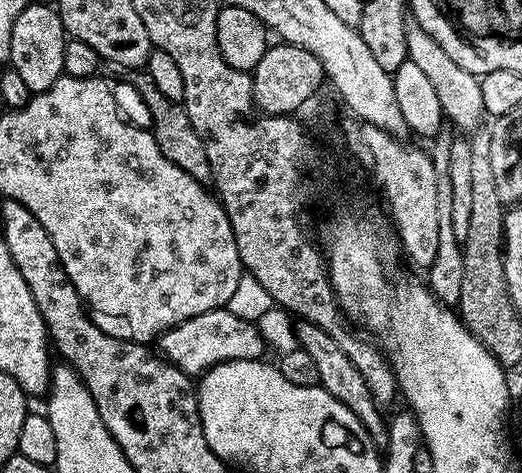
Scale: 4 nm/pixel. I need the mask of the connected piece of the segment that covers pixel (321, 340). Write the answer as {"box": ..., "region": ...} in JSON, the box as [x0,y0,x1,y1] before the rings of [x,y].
{"box":[296,320,388,446],"region":[[[301,320],[298,325],[296,343],[303,350],[307,350],[307,354],[315,362],[315,367],[319,370],[319,386],[323,390],[327,390],[327,394],[331,394],[331,398],[343,402],[343,406],[347,406],[347,410],[351,410],[351,414],[355,414],[355,418],[359,418],[359,422],[363,422],[363,426],[374,444],[384,446],[388,442],[387,416],[381,413],[384,412],[382,405],[375,402],[371,390],[367,390],[367,382],[363,378],[363,374],[359,374],[359,370],[355,370],[351,358],[347,358],[347,354],[343,354],[343,350],[339,350],[335,338],[331,338],[331,334],[327,334],[327,330],[319,330],[319,326],[306,320]]]}

